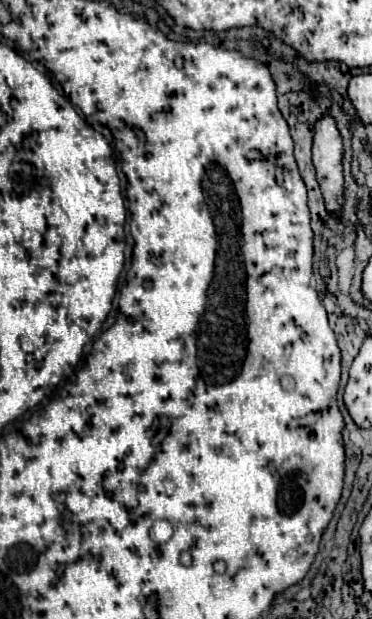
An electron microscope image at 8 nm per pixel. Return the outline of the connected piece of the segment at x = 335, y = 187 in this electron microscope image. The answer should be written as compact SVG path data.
M324 117L316 123L312 159L316 177L324 193L324 201L330 213L340 211L340 195L344 191L342 181L342 137L332 117Z

